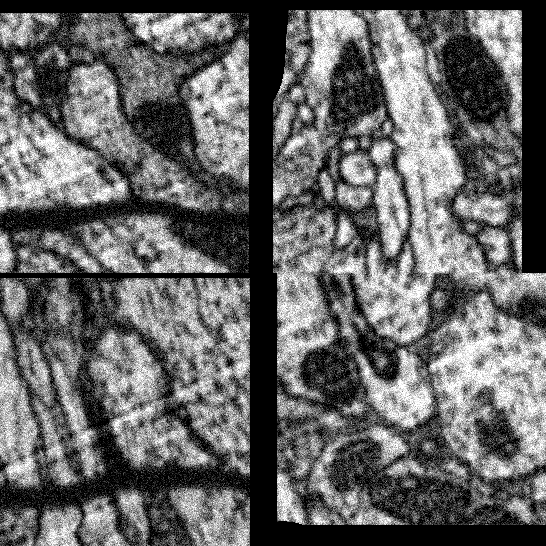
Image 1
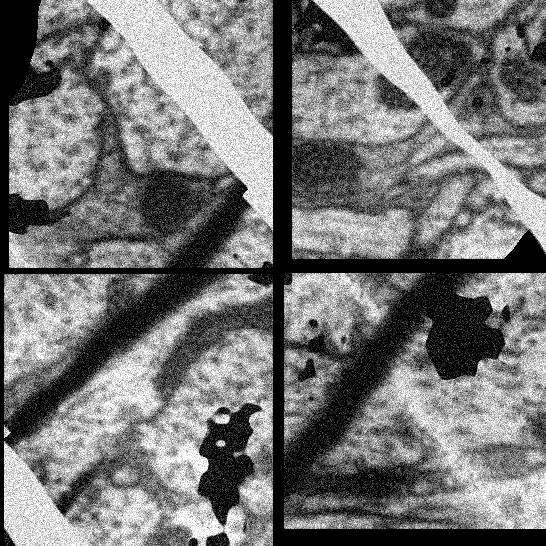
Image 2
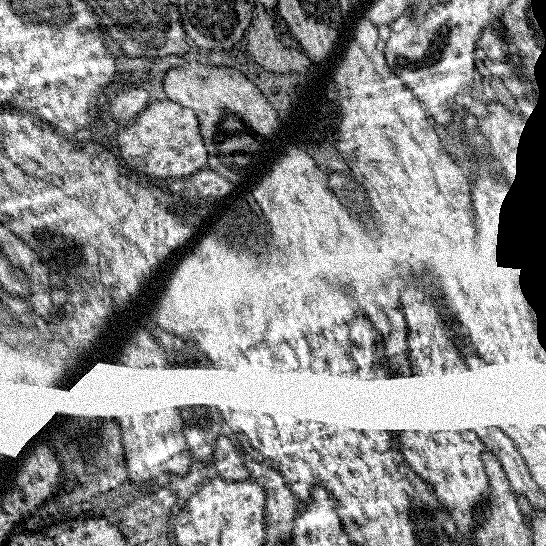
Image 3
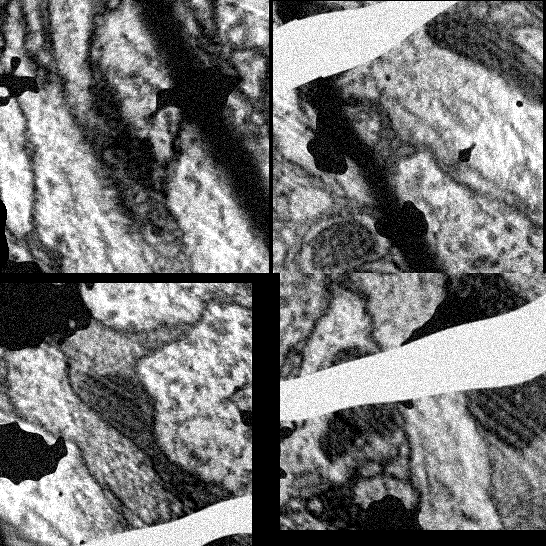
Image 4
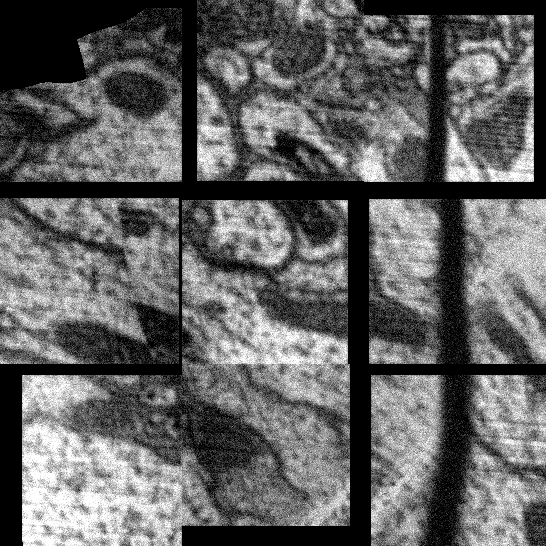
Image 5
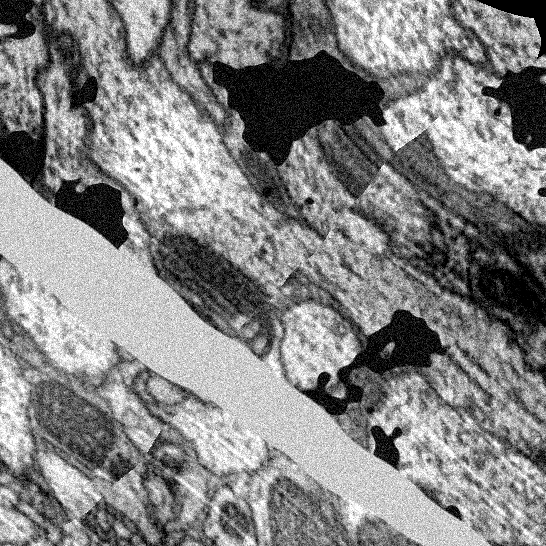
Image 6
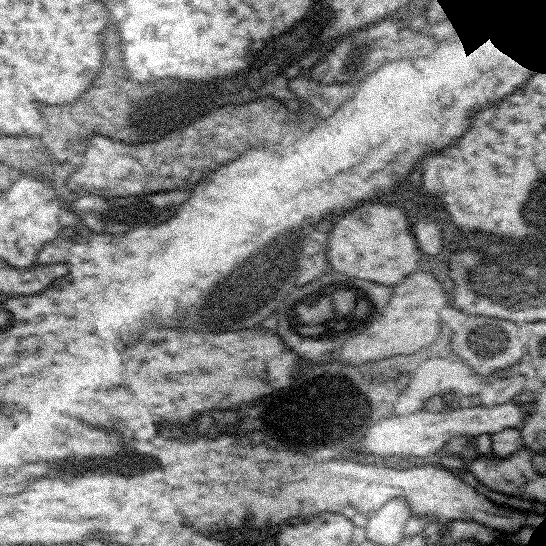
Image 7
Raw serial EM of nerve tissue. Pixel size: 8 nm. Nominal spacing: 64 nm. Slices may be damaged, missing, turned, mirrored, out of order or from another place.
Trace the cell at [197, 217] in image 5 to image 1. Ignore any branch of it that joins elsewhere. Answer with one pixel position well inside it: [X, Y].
[440, 301]

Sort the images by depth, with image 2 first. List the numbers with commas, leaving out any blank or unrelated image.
2, 1, 5, 4, 3, 7, 6

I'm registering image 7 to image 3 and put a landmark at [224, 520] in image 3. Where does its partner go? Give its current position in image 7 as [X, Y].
[16, 225]

